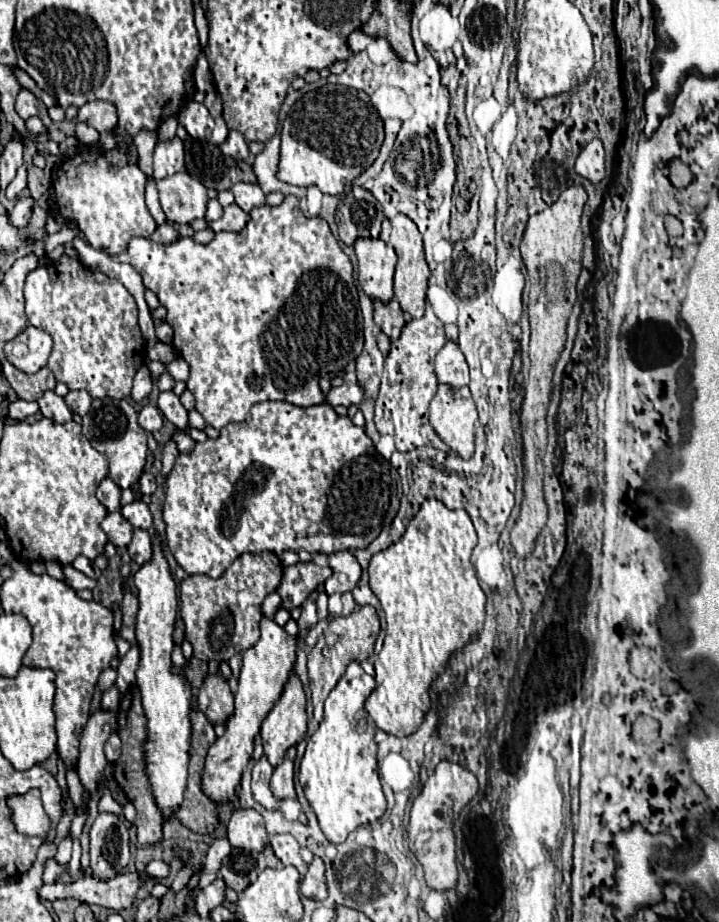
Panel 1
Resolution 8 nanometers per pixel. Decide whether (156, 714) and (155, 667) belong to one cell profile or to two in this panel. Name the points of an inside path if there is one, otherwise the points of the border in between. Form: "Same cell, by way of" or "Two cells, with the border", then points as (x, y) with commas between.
Same cell, by way of (152, 682)

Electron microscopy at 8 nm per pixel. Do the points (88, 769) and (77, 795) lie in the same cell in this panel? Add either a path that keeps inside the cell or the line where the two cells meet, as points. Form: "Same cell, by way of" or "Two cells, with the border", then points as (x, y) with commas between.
Two cells, with the border (76, 769), (77, 773), (79, 774), (79, 777), (81, 778), (81, 783), (83, 783), (84, 790), (86, 791), (87, 799)

